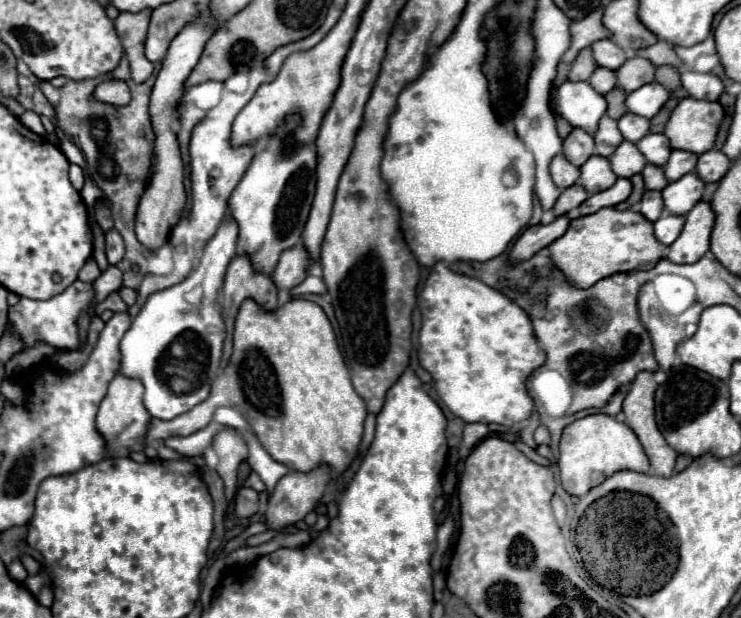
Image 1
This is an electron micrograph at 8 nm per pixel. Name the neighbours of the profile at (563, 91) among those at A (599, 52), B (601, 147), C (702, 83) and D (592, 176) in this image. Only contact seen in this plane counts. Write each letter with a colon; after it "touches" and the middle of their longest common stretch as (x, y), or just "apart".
A: apart
B: touches (598, 123)
C: apart
D: apart

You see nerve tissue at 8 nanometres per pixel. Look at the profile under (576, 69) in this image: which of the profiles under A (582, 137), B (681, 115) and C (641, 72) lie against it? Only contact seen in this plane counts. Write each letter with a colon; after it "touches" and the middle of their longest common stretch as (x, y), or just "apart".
A: apart
B: apart
C: apart

